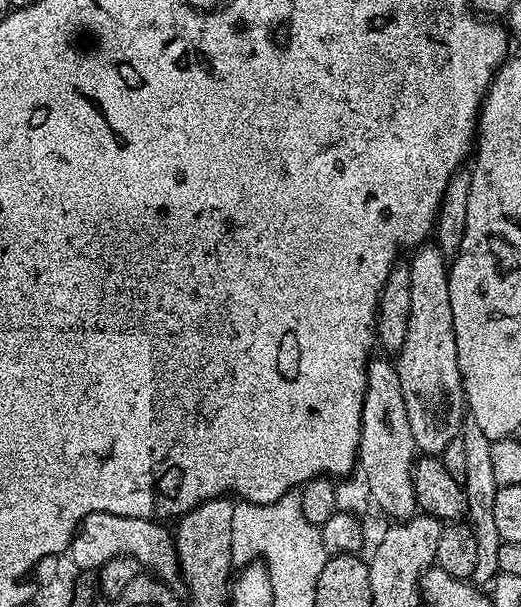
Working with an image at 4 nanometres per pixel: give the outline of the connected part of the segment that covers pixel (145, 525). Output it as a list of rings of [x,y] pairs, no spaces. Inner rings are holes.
[[[108,511],[89,513],[79,523],[75,535],[65,552],[79,567],[80,572],[98,572],[109,561],[120,557],[136,559],[140,568],[149,569],[154,578],[168,584],[178,584],[181,579],[179,554],[175,551],[175,541],[170,530],[162,522],[149,519],[134,519],[124,515],[114,515]]]

